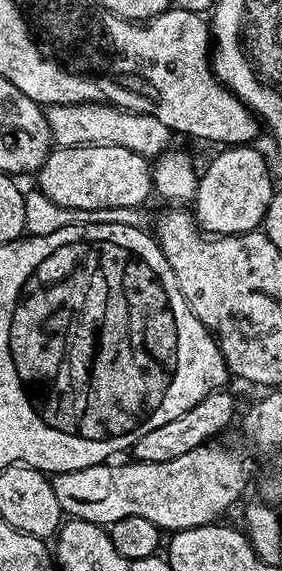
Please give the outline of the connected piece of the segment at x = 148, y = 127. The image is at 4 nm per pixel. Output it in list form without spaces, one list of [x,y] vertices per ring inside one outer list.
[[[52,104],[46,109],[47,121],[58,147],[75,145],[109,144],[122,146],[142,156],[154,158],[170,147],[173,134],[153,115],[142,115],[109,104]]]

